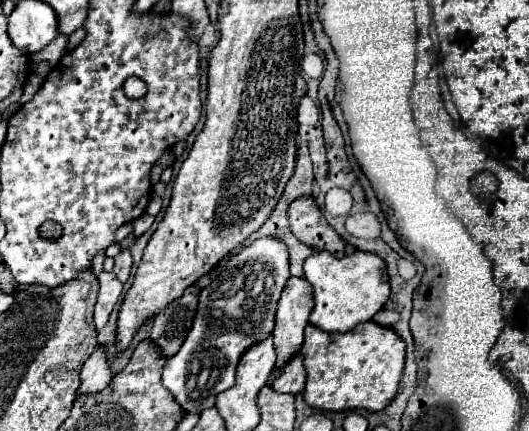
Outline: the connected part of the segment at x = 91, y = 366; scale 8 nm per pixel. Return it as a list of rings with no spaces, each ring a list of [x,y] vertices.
[[[99,345],[91,353],[91,357],[87,359],[87,363],[83,363],[79,395],[97,393],[97,391],[105,389],[111,383],[111,379],[113,379],[113,373],[111,373],[109,359],[107,359],[107,347]]]

